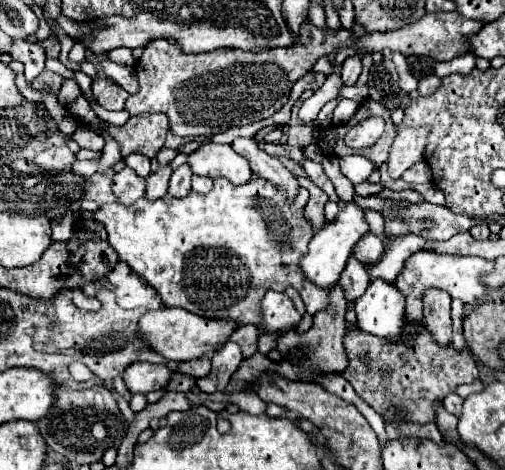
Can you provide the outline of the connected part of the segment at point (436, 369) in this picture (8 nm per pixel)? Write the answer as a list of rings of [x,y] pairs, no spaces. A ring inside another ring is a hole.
[[[405,320],[401,336],[393,342],[351,328],[343,336],[343,346],[349,364],[341,376],[355,388],[359,398],[381,414],[385,422],[435,422],[437,402],[443,402],[443,398],[455,392],[457,386],[479,380],[479,368],[467,348],[459,352],[453,346],[437,344],[431,332],[419,322]]]

